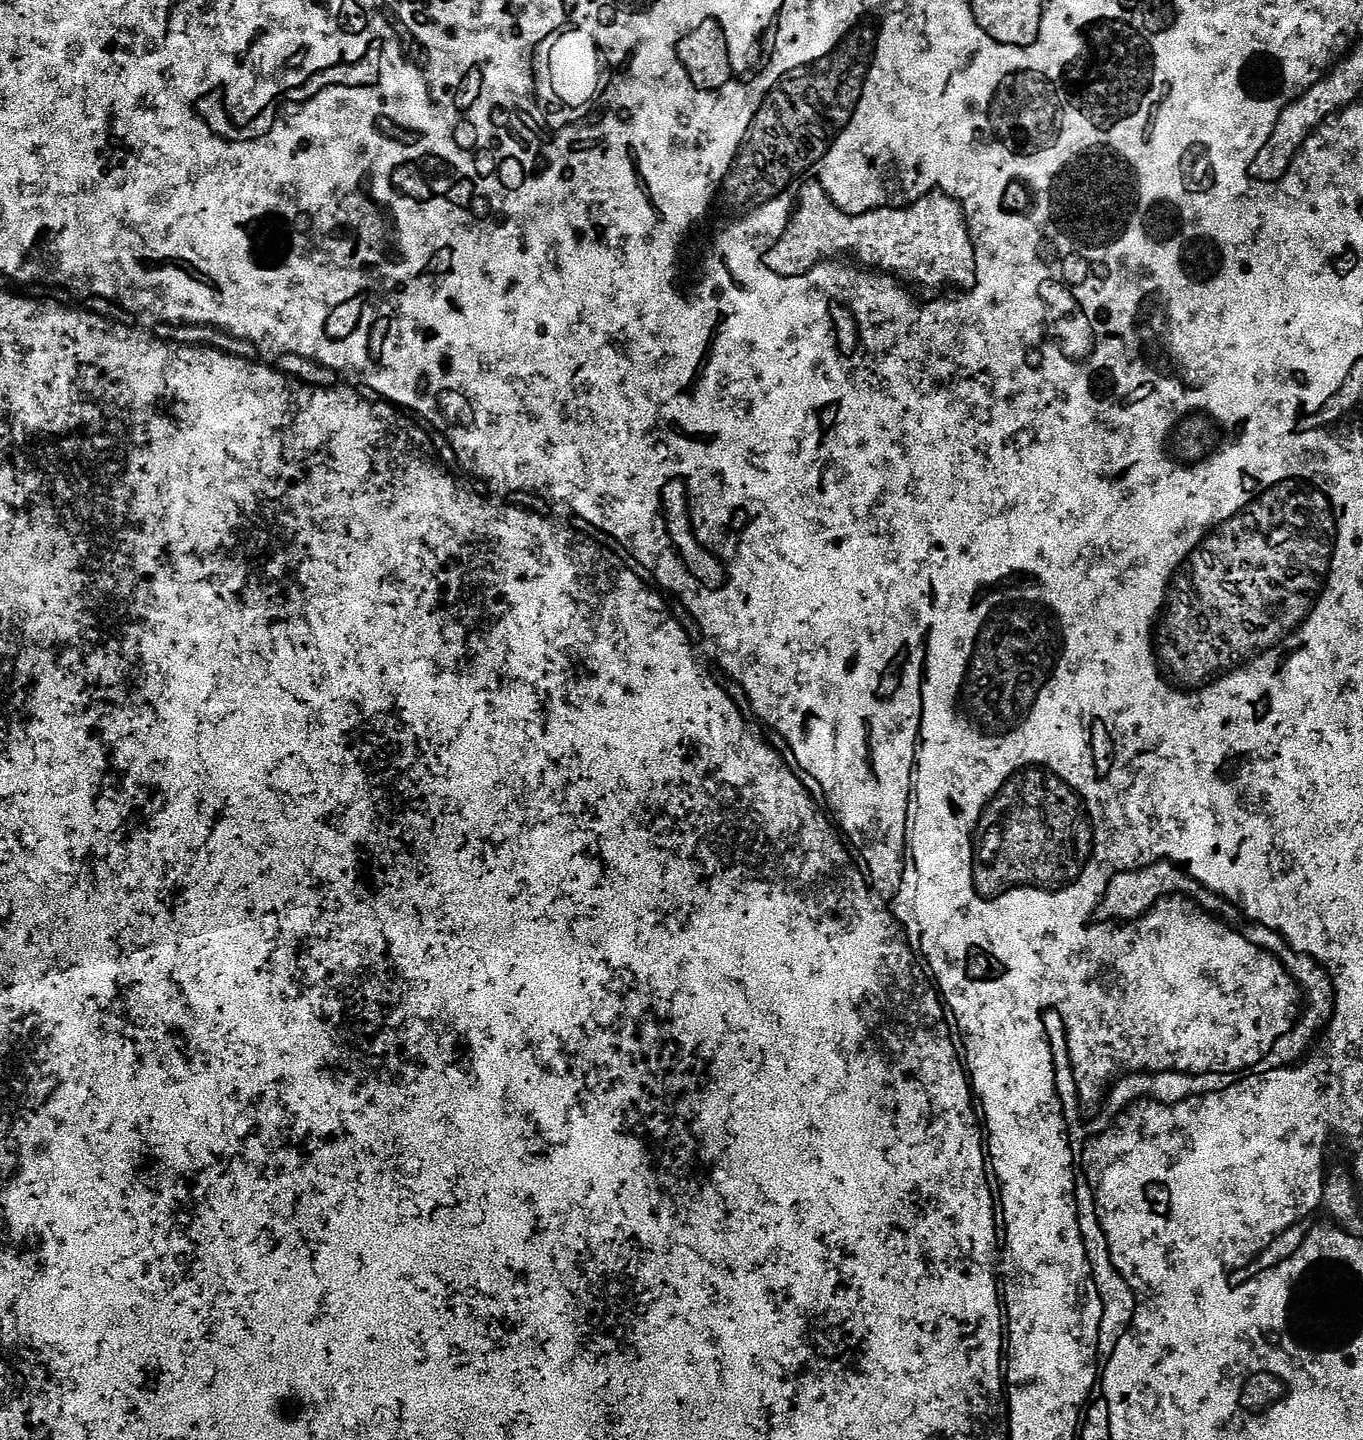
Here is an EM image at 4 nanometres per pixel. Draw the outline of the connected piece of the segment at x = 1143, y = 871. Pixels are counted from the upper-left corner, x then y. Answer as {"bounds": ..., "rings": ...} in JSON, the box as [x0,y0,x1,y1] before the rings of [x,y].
{"bounds":[1098,857,1248,928],"rings":[[[1157,857],[1156,860],[1150,860],[1148,864],[1139,864],[1136,867],[1116,869],[1116,872],[1109,873],[1107,883],[1104,884],[1104,891],[1100,893],[1098,900],[1098,928],[1100,926],[1110,926],[1114,920],[1122,918],[1122,916],[1134,916],[1138,912],[1142,912],[1156,896],[1168,892],[1168,890],[1188,890],[1192,894],[1198,894],[1198,900],[1204,902],[1210,908],[1216,910],[1230,910],[1230,918],[1234,918],[1236,922],[1246,924],[1248,916],[1244,916],[1244,912],[1240,914],[1240,904],[1234,904],[1236,900],[1230,898],[1212,898],[1212,894],[1202,888],[1202,886],[1210,886],[1204,880],[1200,880],[1200,876],[1196,876],[1195,872],[1184,864],[1182,860],[1176,860],[1172,857]]]}

